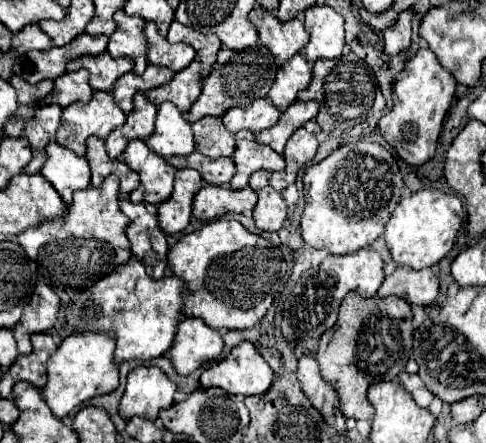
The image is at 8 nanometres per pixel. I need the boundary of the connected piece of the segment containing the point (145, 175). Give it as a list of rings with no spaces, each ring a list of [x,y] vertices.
[[[132,140],[122,158],[124,164],[140,176],[140,186],[130,192],[130,202],[148,202],[158,206],[168,200],[174,188],[176,168],[172,168],[164,158],[158,158],[142,140]]]

